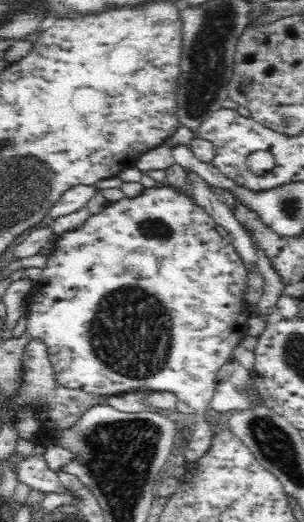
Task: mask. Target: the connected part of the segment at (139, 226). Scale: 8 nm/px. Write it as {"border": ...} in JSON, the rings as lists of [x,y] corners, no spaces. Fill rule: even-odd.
{"border":[[[165,184],[161,188],[144,188],[136,197],[108,201],[98,214],[92,214],[82,226],[59,235],[47,256],[46,264],[40,270],[42,272],[40,278],[32,283],[32,290],[27,296],[28,312],[25,316],[27,333],[41,336],[46,343],[55,379],[69,385],[70,388],[82,388],[88,392],[104,392],[110,395],[134,390],[168,390],[177,395],[179,400],[190,405],[197,413],[204,414],[207,410],[206,400],[210,398],[214,384],[226,362],[232,358],[232,349],[239,344],[242,337],[240,328],[248,318],[251,318],[242,297],[248,272],[244,271],[230,243],[217,234],[215,225],[210,216],[207,216],[194,200],[186,197],[179,189]],[[138,288],[146,292],[140,296],[138,292],[130,292]]]}

